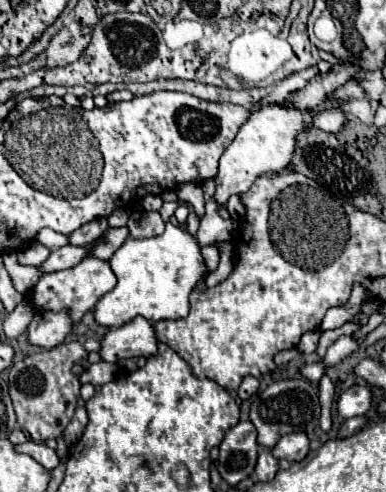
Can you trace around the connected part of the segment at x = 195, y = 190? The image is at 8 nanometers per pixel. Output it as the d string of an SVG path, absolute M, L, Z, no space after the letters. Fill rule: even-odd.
M185 184L185 186L179 186L177 188L177 196L179 196L179 200L187 200L191 206L193 206L193 210L195 210L195 214L201 218L203 214L205 214L205 200L203 200L203 192L201 192L201 188L197 186L197 184Z

